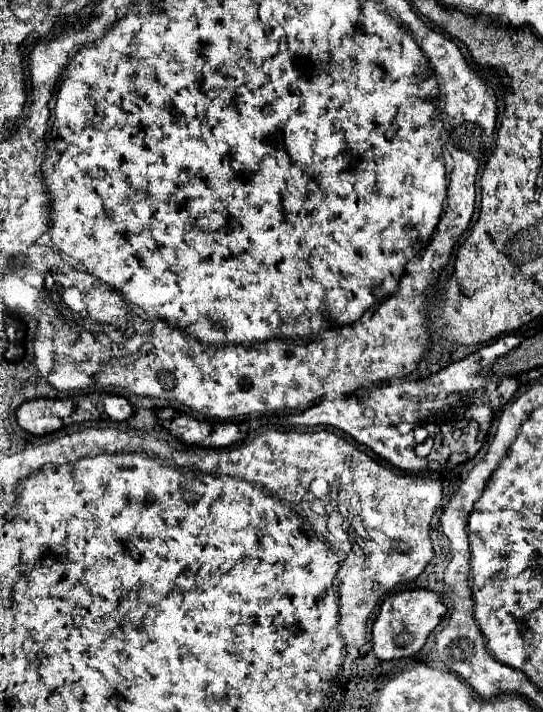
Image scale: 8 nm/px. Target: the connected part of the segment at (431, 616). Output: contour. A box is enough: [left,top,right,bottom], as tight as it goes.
[373,588,447,660]

